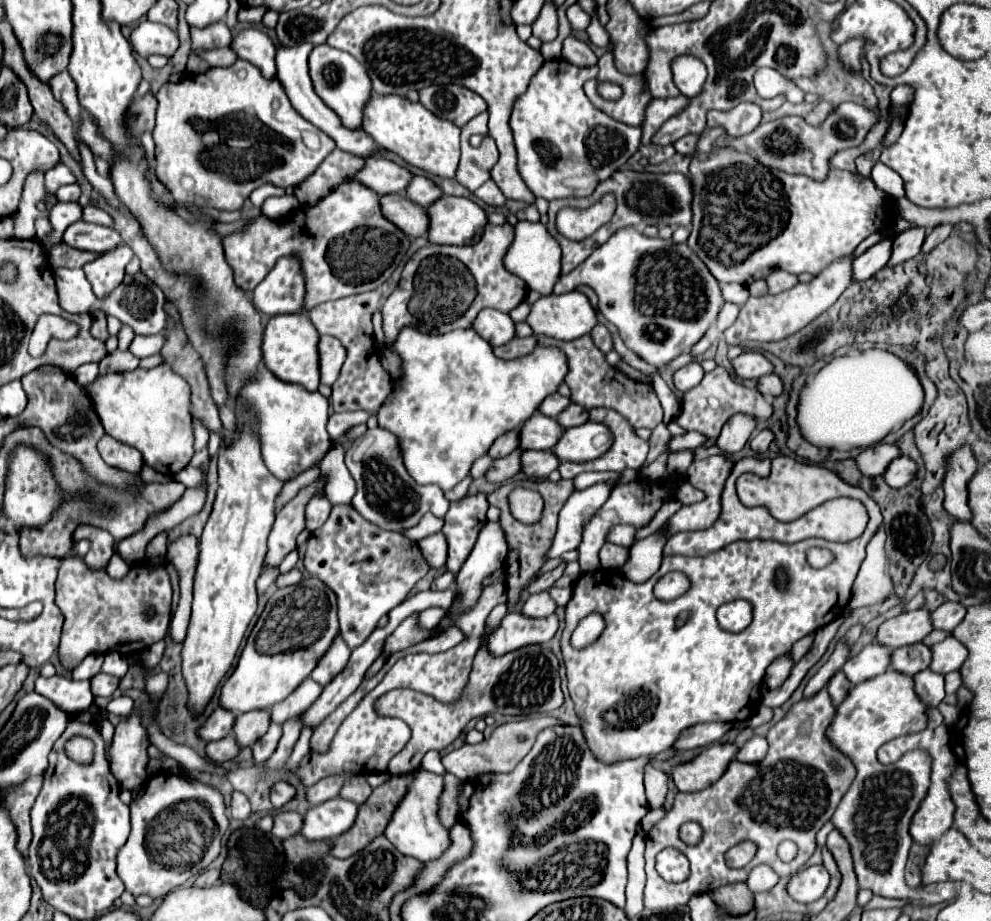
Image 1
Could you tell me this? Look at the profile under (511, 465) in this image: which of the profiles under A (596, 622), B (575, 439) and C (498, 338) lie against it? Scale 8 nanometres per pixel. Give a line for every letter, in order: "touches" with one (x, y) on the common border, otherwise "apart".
A: apart
B: apart
C: apart

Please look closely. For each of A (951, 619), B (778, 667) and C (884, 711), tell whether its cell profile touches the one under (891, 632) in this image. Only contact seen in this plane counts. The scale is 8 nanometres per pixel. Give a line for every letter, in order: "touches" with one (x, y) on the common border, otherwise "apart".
A: touches (931, 622)
B: apart
C: apart

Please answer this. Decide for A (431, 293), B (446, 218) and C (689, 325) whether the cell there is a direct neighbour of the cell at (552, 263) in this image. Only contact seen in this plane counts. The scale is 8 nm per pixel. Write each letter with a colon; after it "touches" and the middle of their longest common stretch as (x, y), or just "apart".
A: touches (505, 264)
B: apart
C: touches (555, 283)

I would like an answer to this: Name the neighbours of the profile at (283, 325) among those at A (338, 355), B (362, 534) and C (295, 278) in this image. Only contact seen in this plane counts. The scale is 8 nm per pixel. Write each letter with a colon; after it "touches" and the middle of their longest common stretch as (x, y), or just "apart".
A: touches (318, 360)
B: apart
C: touches (285, 313)

